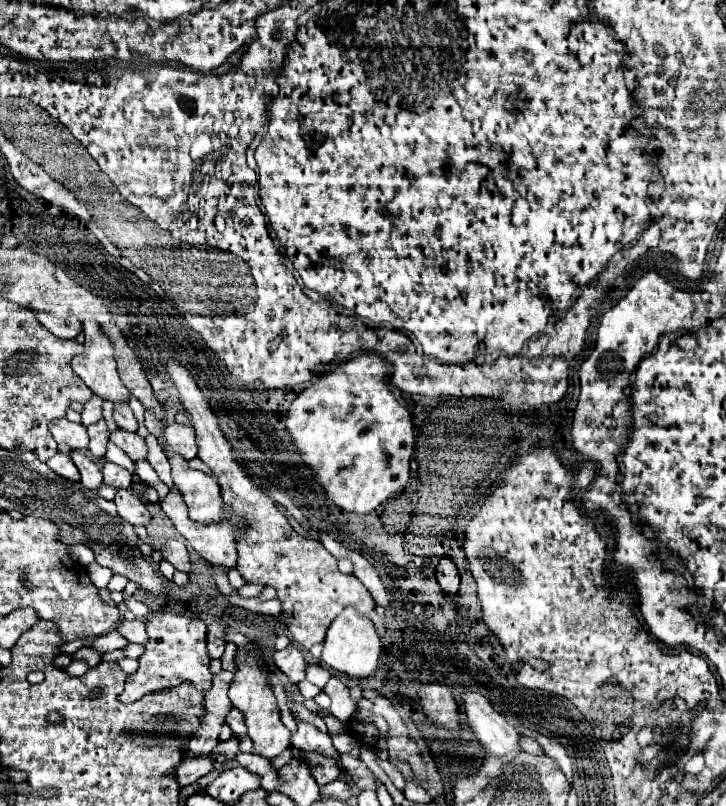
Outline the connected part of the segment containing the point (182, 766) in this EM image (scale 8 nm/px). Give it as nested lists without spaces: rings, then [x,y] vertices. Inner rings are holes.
[[[198,758],[194,762],[182,760],[176,768],[172,768],[170,774],[176,778],[180,788],[184,788],[188,784],[194,784],[198,778],[206,776],[210,772],[210,768],[212,768],[212,762],[214,762],[214,758]]]

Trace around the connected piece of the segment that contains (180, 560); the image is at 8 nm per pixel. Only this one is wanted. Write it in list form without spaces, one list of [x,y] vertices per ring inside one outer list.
[[[168,540],[166,542],[166,548],[164,548],[164,558],[180,572],[186,572],[190,574],[192,572],[192,566],[190,566],[190,558],[188,558],[188,550],[182,542],[178,540]]]

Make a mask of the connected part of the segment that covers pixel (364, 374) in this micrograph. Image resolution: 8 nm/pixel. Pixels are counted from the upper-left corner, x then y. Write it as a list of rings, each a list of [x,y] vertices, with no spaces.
[[[360,354],[302,390],[290,402],[286,412],[286,430],[296,446],[296,452],[304,456],[304,464],[310,466],[314,480],[322,486],[326,498],[340,510],[368,514],[386,502],[390,494],[408,484],[410,456],[414,452],[414,426],[410,412],[398,404],[394,394],[388,390],[386,380],[390,370],[392,366],[378,354]]]

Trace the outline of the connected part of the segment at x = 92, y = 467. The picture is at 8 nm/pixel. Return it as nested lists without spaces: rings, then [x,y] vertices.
[[[72,450],[72,452],[70,452],[70,458],[72,458],[72,462],[76,464],[76,468],[80,470],[80,476],[82,476],[80,482],[82,482],[84,488],[96,490],[96,488],[102,486],[102,472],[100,472],[100,468],[88,458],[86,452],[76,452],[76,450]]]

